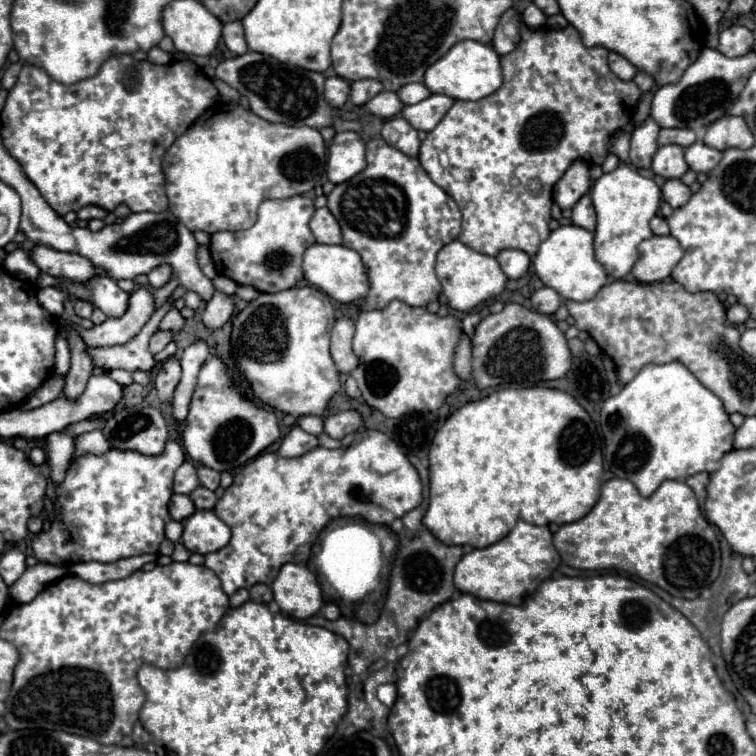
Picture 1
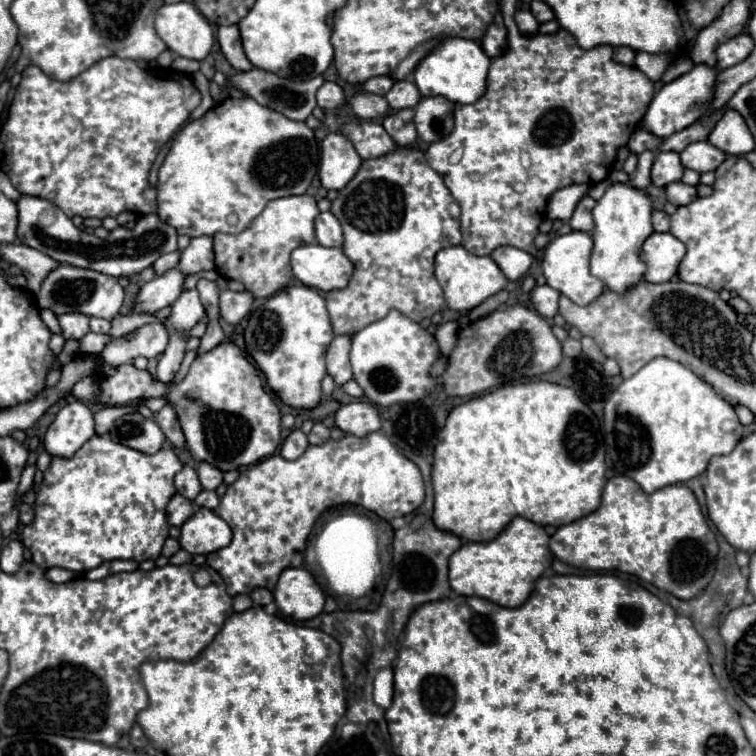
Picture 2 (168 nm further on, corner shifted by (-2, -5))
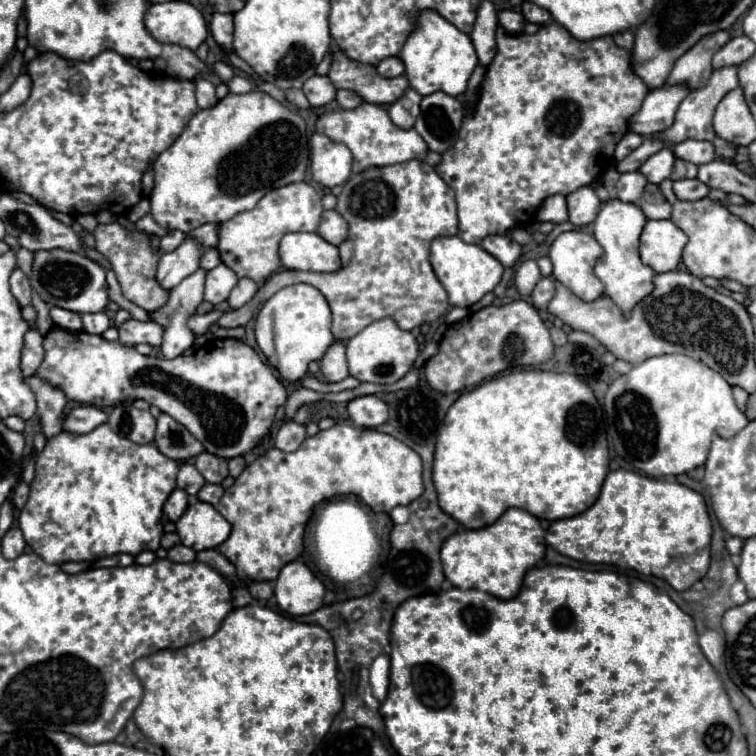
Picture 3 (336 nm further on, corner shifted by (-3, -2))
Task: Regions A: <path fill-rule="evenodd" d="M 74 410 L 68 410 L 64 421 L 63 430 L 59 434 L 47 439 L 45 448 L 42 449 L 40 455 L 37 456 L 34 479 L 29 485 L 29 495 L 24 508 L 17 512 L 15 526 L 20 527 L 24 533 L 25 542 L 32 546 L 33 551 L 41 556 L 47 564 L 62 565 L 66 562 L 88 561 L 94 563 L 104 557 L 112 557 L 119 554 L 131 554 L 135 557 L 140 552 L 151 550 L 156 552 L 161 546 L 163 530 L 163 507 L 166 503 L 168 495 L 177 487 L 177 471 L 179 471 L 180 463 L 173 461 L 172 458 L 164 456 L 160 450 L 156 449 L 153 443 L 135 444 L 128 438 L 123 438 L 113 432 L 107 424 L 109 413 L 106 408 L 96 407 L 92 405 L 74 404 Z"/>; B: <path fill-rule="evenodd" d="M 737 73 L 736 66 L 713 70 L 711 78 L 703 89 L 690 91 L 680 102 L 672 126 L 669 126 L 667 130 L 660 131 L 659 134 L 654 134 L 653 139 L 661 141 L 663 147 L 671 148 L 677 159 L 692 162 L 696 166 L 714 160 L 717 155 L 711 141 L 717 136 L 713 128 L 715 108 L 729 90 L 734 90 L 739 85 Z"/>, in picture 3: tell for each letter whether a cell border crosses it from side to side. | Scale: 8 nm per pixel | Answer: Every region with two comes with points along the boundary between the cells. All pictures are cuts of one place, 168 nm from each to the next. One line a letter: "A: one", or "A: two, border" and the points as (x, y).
A: two, border (106, 423), (100, 423), (85, 433), (63, 430)
B: two, border (710, 141), (688, 138), (670, 147)

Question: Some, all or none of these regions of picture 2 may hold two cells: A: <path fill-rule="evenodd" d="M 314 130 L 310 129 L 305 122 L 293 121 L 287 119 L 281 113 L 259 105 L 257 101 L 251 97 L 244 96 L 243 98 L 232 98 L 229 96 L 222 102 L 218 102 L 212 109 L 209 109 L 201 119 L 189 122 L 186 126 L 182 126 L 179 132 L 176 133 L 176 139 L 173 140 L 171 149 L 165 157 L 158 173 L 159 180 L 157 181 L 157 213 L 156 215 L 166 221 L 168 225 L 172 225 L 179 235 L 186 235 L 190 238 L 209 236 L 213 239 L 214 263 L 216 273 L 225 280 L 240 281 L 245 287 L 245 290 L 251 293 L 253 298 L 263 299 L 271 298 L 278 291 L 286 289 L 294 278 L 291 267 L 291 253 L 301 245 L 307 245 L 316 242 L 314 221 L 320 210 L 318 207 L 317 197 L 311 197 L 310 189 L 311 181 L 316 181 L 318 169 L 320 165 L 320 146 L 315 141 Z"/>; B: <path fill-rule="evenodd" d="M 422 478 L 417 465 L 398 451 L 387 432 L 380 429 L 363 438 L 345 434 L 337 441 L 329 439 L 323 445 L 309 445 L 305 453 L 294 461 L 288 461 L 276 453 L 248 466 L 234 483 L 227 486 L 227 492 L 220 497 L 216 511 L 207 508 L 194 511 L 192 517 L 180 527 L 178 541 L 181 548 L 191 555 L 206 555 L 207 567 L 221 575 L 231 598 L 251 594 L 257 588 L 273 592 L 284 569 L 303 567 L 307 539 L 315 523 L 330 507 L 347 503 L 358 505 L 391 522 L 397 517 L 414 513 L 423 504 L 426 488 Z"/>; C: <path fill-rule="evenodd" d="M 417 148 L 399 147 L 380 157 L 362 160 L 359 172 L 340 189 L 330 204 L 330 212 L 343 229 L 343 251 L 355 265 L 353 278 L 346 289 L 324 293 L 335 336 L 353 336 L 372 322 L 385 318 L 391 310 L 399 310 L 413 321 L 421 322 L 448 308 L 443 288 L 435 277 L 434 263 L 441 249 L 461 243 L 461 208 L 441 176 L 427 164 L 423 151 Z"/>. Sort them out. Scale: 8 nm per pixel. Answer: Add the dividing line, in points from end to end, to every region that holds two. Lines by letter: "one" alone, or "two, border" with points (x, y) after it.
A: two, border (309, 192), (273, 198), (244, 230), (235, 233), (219, 231), (211, 236)
B: two, border (216, 511), (216, 514), (230, 529), (231, 539), (225, 546), (206, 555)
C: one

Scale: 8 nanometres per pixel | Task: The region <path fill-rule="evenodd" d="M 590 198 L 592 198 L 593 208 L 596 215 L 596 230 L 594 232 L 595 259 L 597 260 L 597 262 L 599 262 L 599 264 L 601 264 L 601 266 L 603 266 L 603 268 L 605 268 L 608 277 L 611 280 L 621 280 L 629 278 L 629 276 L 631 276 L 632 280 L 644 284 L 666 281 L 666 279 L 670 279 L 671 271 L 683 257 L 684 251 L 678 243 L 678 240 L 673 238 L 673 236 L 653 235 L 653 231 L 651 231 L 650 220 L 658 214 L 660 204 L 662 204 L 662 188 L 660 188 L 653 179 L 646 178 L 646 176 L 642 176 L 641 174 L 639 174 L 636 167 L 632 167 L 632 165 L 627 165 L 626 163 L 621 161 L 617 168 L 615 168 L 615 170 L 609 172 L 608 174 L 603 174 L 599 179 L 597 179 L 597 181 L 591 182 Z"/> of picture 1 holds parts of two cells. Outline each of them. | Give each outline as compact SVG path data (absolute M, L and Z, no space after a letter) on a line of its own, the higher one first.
M621 161L615 170L591 182L590 198L596 215L595 259L611 280L629 278L639 258L639 244L654 236L650 220L658 214L662 204L662 188L653 179L639 174L636 167Z
M654 235L643 240L638 252L631 278L644 284L670 279L671 271L684 255L678 240L670 235Z

